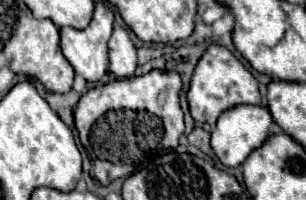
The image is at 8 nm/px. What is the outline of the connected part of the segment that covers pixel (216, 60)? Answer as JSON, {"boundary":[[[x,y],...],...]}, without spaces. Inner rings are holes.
{"boundary":[[[210,44],[204,54],[200,56],[198,64],[194,66],[190,86],[186,90],[186,102],[190,108],[190,114],[198,126],[204,122],[216,124],[216,118],[220,112],[238,106],[238,104],[260,104],[260,92],[256,78],[246,70],[246,66],[224,46]]]}

